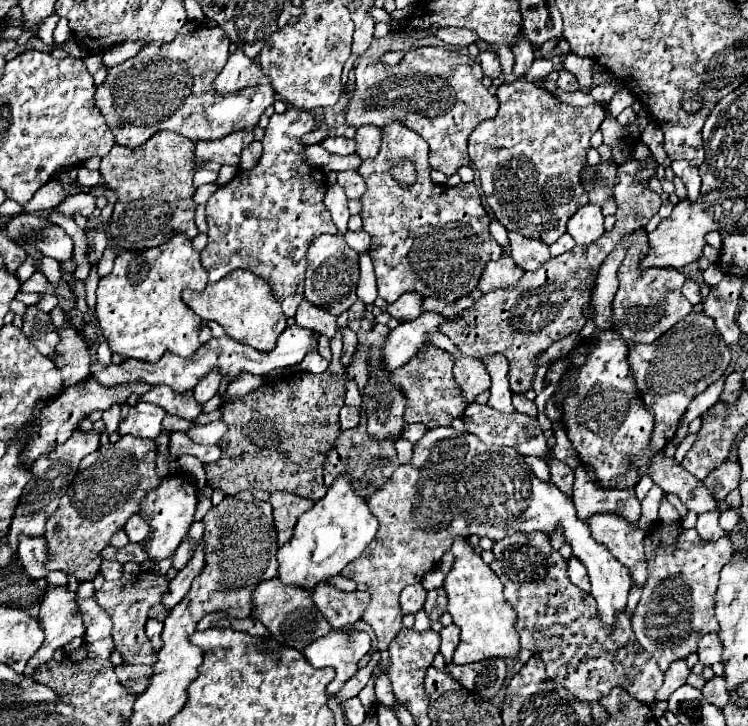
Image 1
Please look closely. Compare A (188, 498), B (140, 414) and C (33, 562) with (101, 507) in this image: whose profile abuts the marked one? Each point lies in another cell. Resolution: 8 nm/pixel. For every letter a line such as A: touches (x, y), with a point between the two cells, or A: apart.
A: touches (147, 494)
B: touches (138, 437)
C: touches (47, 553)

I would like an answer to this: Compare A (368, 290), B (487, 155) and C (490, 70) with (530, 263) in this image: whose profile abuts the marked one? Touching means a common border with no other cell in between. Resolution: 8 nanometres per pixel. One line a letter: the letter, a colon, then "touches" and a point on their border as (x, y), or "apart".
A: apart
B: touches (533, 239)
C: apart

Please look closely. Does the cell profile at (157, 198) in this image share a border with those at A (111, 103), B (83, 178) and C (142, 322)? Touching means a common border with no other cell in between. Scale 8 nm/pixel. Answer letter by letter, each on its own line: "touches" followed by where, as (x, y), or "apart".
A: touches (153, 135)
B: touches (100, 176)
C: touches (157, 245)

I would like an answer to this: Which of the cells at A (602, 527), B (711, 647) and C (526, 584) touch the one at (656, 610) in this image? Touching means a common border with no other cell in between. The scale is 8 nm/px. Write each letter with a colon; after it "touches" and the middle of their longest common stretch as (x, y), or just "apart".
A: touches (646, 560)
B: touches (703, 635)
C: touches (643, 647)

